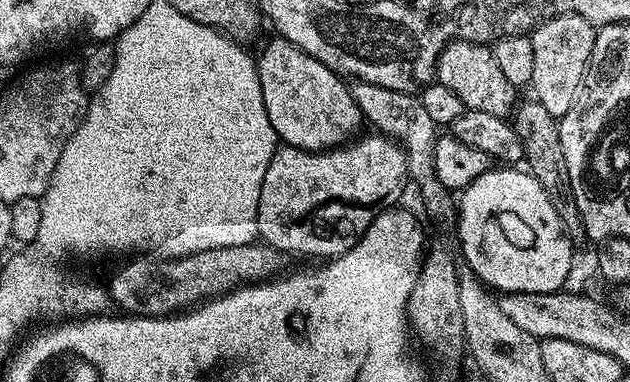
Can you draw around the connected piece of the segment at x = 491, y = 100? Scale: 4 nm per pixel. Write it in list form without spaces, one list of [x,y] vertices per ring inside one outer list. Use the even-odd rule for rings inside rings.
[[[468,38],[451,40],[439,54],[435,80],[436,83],[447,86],[447,90],[454,92],[458,98],[463,98],[466,109],[470,112],[508,117],[514,111],[515,87],[499,68],[493,49],[488,43]]]

